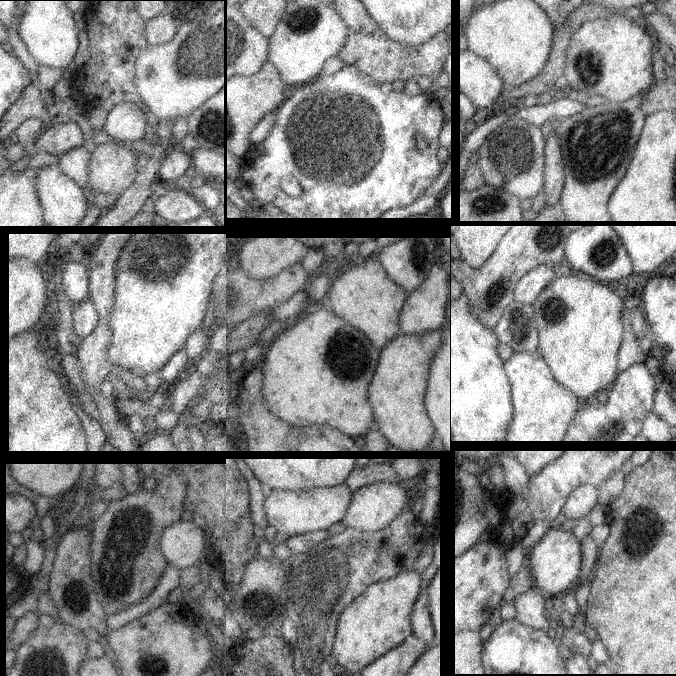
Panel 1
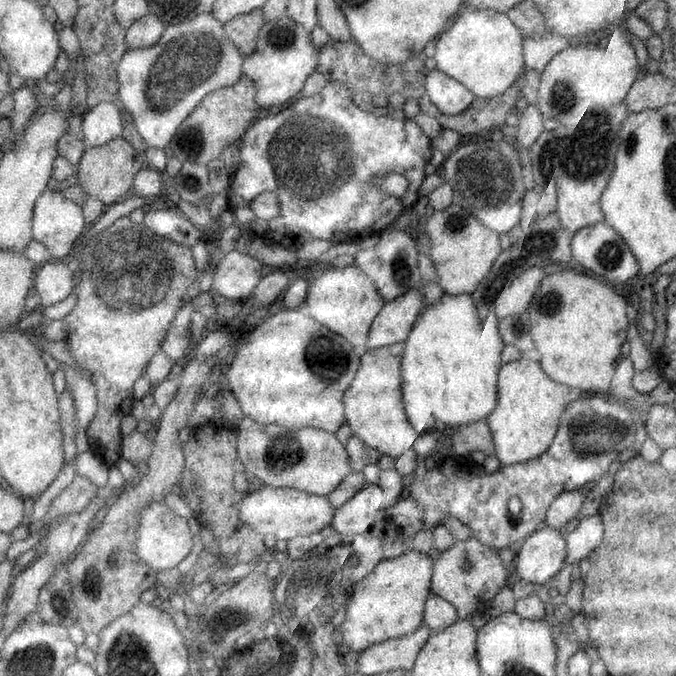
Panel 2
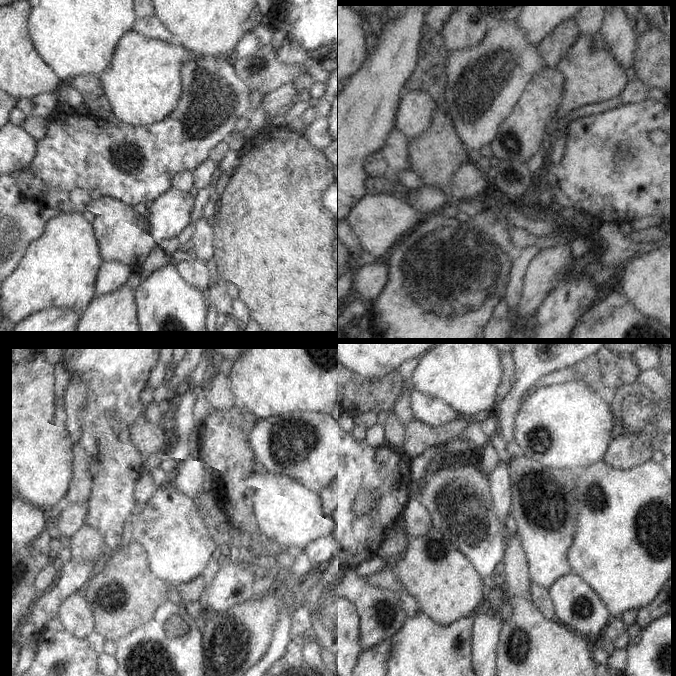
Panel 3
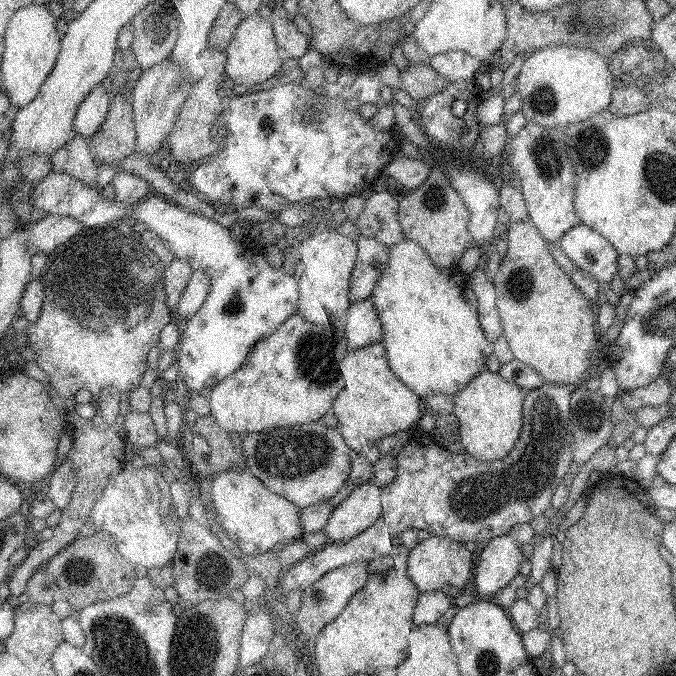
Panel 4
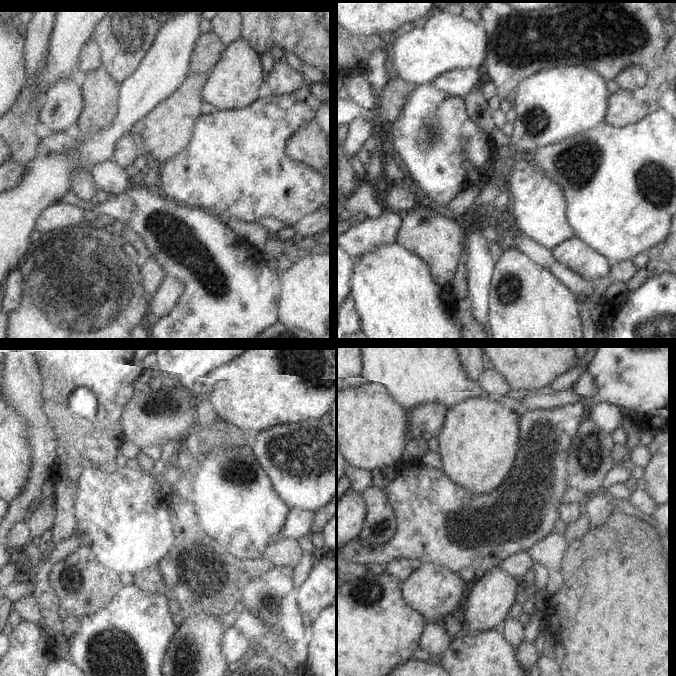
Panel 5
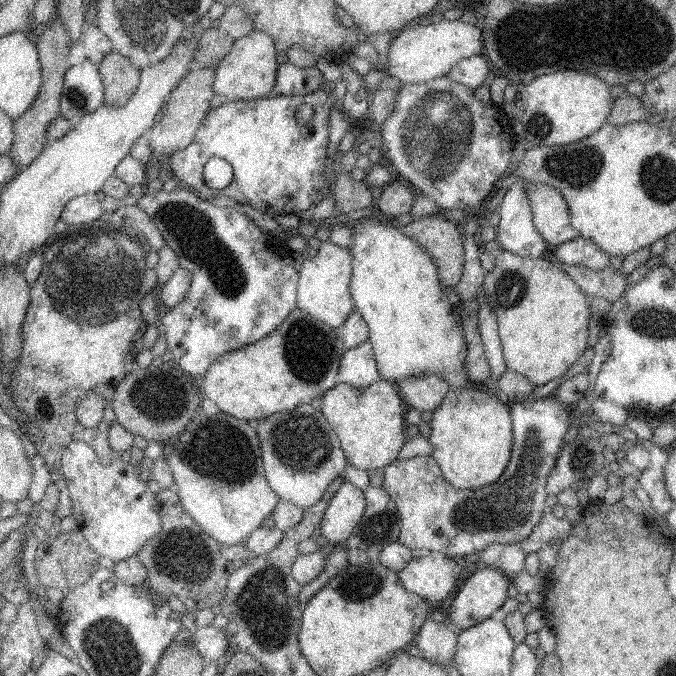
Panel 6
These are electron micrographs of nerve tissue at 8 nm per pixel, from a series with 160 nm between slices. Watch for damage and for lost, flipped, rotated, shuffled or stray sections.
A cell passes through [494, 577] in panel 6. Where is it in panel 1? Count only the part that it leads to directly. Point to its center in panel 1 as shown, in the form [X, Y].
[555, 560]

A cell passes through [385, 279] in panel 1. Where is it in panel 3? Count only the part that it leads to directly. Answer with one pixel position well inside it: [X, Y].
[660, 282]

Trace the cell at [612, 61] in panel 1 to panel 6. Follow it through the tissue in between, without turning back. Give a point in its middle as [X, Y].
[564, 106]

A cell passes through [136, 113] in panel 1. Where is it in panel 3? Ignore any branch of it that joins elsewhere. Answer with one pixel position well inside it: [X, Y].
[417, 110]

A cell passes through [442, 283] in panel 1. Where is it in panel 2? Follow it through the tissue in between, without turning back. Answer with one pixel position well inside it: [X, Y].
[394, 321]

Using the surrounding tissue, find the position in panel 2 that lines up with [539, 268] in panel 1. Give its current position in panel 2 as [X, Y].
[550, 269]

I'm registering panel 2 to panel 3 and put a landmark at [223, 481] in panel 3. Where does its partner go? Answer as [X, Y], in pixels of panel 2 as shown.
[190, 476]

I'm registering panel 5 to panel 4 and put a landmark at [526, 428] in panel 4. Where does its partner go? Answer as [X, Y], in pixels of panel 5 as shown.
[532, 448]

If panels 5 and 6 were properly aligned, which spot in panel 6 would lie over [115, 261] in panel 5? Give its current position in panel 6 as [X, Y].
[134, 251]

